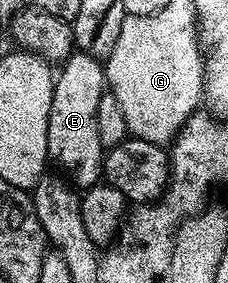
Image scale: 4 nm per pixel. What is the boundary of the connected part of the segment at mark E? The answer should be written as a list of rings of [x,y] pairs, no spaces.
[[[75,51],[62,62],[60,69],[63,70],[60,73],[58,70],[55,77],[53,103],[49,107],[47,155],[54,164],[56,161],[64,169],[62,172],[76,186],[98,185],[103,175],[105,150],[101,135],[97,135],[97,103],[101,103],[101,95],[105,91],[105,65],[102,60]]]

